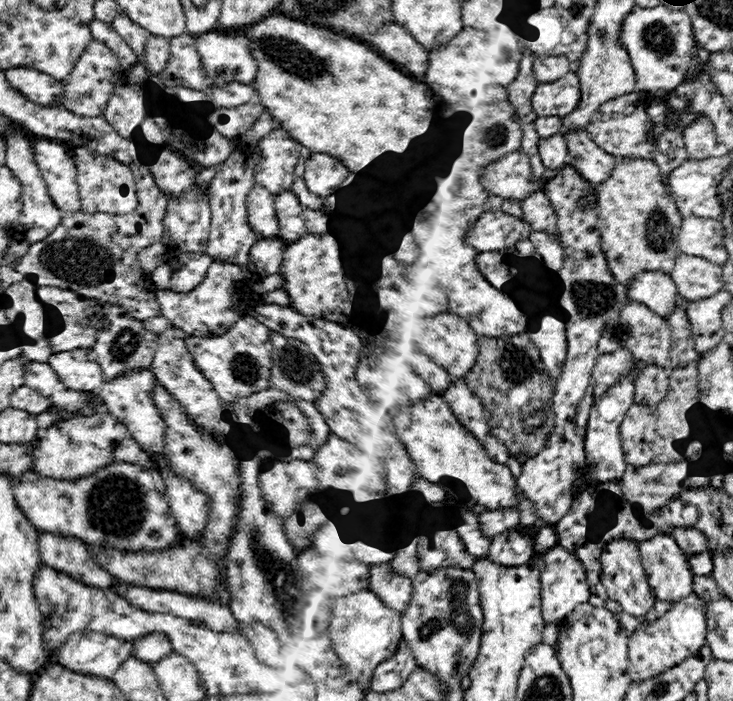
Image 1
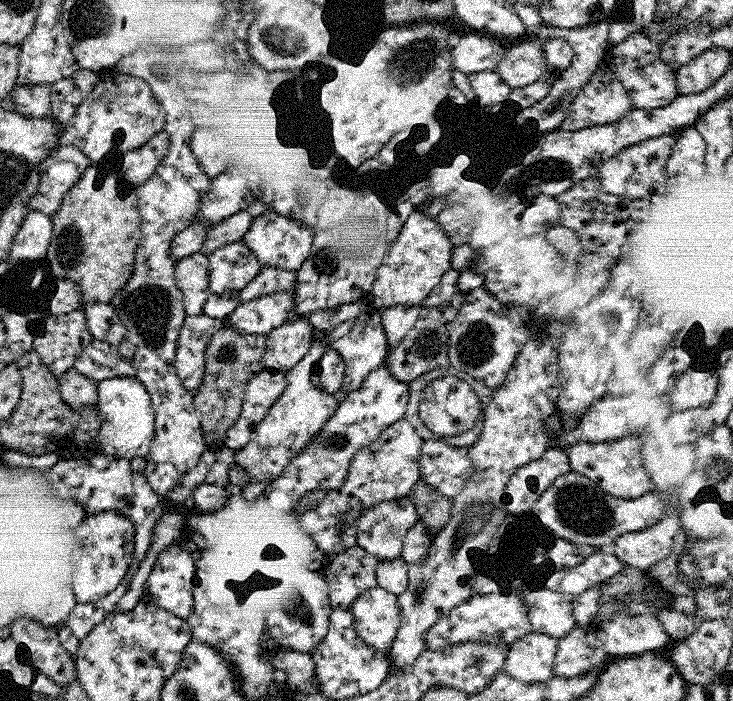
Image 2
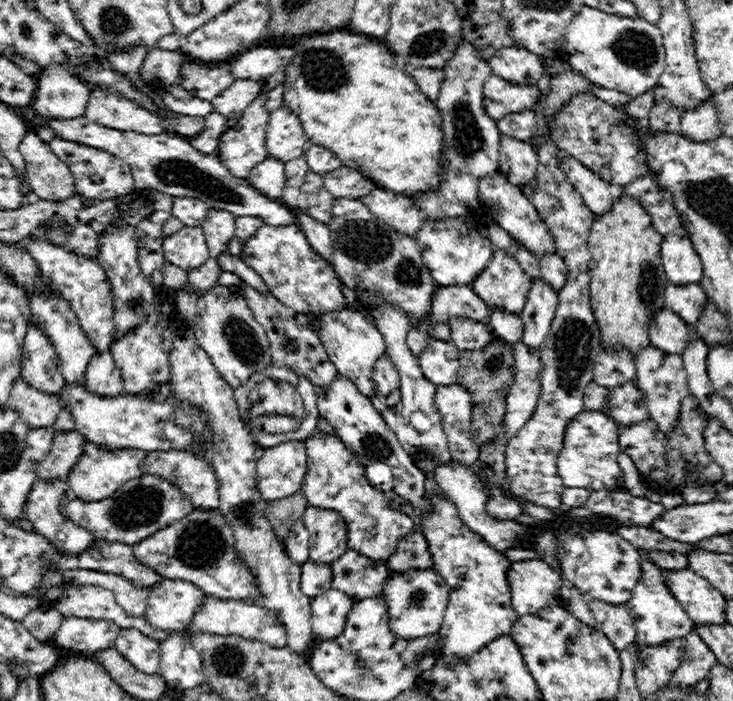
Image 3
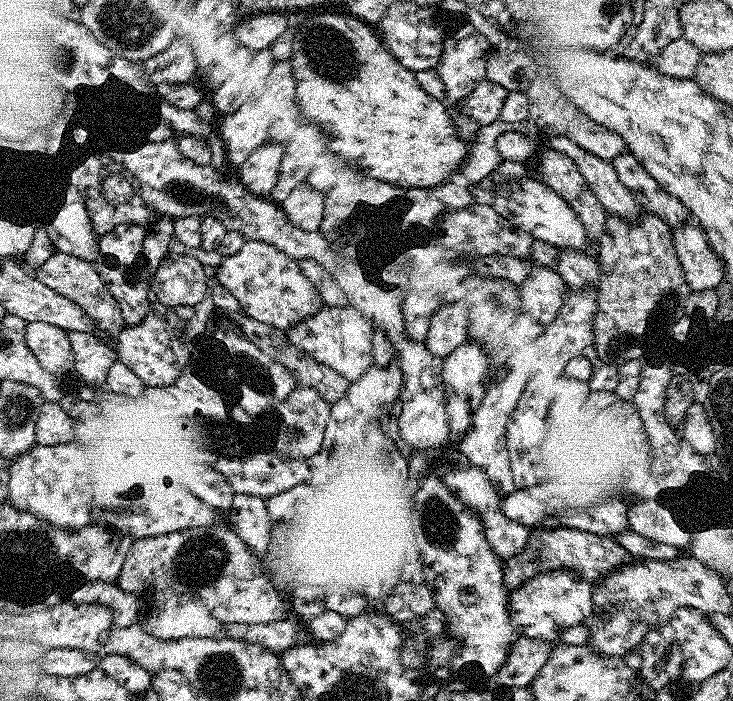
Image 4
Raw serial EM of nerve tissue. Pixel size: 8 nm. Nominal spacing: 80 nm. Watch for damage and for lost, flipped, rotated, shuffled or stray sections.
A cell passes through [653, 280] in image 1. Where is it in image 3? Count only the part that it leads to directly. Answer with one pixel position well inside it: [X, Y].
[665, 330]

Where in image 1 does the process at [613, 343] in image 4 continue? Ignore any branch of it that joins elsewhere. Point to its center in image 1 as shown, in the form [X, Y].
[641, 226]

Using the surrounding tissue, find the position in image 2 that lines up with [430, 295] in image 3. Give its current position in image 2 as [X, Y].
[309, 282]

